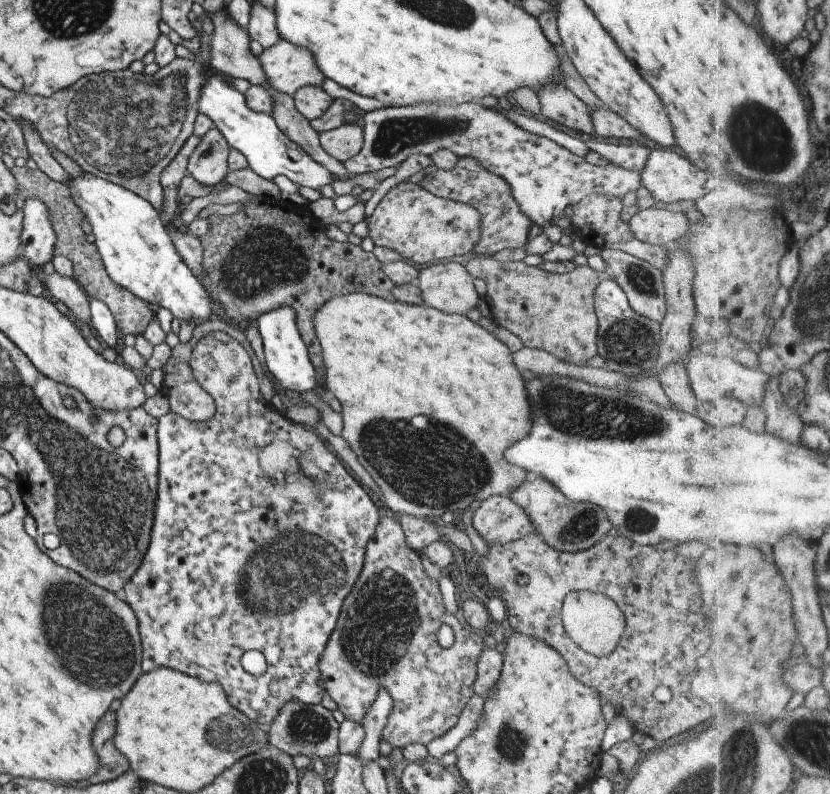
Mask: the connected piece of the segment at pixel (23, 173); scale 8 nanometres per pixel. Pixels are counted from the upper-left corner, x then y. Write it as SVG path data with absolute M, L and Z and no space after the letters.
M13 166L10 168L17 186L17 196L21 200L26 197L39 198L47 212L49 220L53 224L53 230L57 235L57 254L65 254L65 258L72 262L72 279L82 288L88 299L99 300L103 302L109 312L111 312L117 330L125 334L142 334L145 326L151 322L153 315L147 303L133 296L127 289L115 284L105 272L101 257L94 243L94 237L91 234L84 234L81 231L81 219L83 214L79 208L73 204L69 190L61 182L51 180L49 176L43 174L39 169L29 169L28 167Z

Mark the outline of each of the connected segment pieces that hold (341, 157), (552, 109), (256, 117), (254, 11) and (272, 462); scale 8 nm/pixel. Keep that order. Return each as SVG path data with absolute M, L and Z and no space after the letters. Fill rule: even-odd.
M345 123L318 133L318 140L329 156L343 163L361 150L362 128L357 123Z
M545 84L536 92L543 118L576 132L593 134L589 109L561 84Z
M215 74L205 79L198 90L198 112L205 114L225 138L230 148L239 150L245 157L247 167L261 178L270 180L283 174L296 186L307 186L319 190L321 186L332 184L335 178L294 142L291 142L275 124L270 114L251 112L243 95L231 86L230 77Z
M249 1L247 32L250 40L258 42L262 48L269 48L279 40L272 9L261 6L258 1Z
M219 331L205 334L197 340L197 344L189 354L187 364L195 382L213 399L215 410L213 416L203 422L189 421L171 411L158 418L157 494L150 540L143 554L142 564L123 585L124 601L130 606L138 624L142 648L139 666L143 673L159 667L167 667L203 682L217 682L227 702L235 710L239 710L251 722L268 727L273 722L274 715L279 712L279 708L289 700L297 700L307 706L319 705L322 701L324 688L320 688L317 684L320 677L318 660L329 635L335 628L343 599L361 572L363 558L365 558L365 545L373 536L375 526L379 522L378 509L367 492L359 486L357 479L352 478L343 468L339 456L332 452L327 443L322 442L311 430L305 429L305 426L287 418L283 412L277 412L270 402L267 403L262 398L249 355L238 339ZM249 649L263 654L267 664L263 674L253 676L241 668L239 659L243 652Z

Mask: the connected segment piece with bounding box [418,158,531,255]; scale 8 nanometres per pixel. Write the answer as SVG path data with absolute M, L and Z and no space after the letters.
M458 158L453 170L435 170L424 175L423 180L418 183L423 190L429 194L436 195L472 206L481 216L479 223L479 242L475 244L475 254L492 255L503 248L524 248L530 222L521 214L517 208L517 202L511 196L511 190L507 182L503 182L499 176L487 172L481 162L473 158Z

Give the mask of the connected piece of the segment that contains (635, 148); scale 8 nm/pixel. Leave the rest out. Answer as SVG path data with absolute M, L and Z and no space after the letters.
M591 138L591 140L588 139L584 143L589 148L589 151L599 154L609 164L615 164L615 166L619 166L623 170L635 172L643 170L650 151L648 147L645 147L640 142L638 144L611 144L611 142Z

